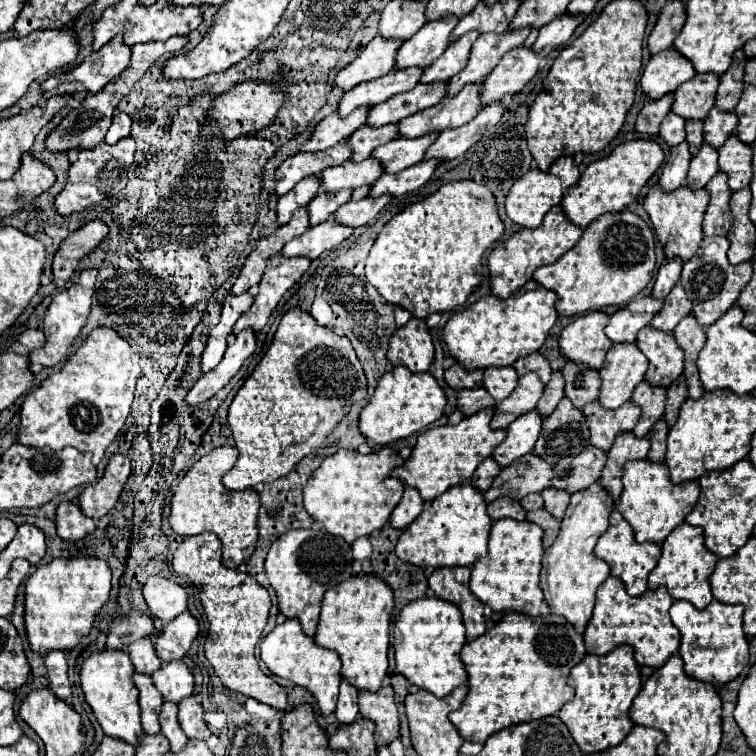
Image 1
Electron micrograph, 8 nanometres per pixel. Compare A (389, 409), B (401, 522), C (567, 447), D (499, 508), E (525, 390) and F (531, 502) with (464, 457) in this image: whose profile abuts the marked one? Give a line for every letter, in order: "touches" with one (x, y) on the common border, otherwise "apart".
A: touches (426, 429)
B: touches (417, 492)
C: apart
D: apart
E: touches (491, 420)
F: apart

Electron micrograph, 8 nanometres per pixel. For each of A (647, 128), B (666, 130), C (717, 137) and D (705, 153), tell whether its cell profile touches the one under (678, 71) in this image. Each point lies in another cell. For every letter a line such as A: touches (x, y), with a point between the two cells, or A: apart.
A: touches (660, 97)
B: apart
C: apart
D: apart

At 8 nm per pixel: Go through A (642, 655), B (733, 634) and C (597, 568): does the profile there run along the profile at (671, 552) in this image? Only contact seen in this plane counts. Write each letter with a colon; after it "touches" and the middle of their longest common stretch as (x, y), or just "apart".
A: touches (666, 590)
B: touches (693, 604)
C: apart

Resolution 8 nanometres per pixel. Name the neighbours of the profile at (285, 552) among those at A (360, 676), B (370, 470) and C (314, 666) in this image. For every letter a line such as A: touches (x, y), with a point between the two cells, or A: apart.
A: touches (321, 602)
B: touches (336, 536)
C: touches (300, 626)

